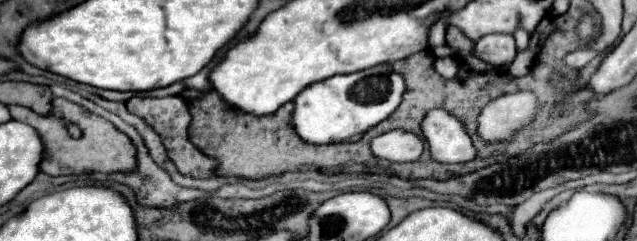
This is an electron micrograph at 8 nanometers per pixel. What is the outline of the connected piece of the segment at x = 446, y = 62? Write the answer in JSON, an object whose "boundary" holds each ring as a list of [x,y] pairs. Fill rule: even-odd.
{"boundary":[[[436,58],[432,68],[444,78],[454,78],[456,72],[458,72],[458,64],[452,58]]]}

